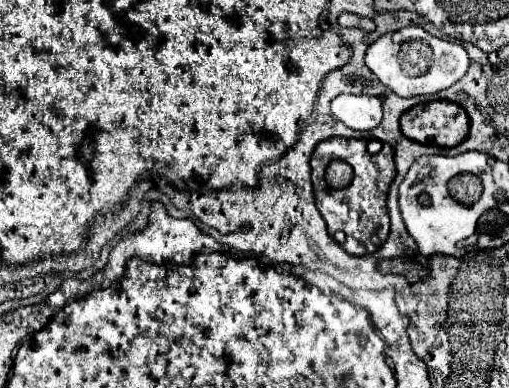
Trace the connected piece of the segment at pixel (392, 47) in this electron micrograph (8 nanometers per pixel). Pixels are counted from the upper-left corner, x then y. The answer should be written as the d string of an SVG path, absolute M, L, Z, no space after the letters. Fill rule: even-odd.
M417 25L379 37L367 49L365 63L377 75L377 79L399 97L439 93L457 83L469 69L467 51L459 43L439 39Z

